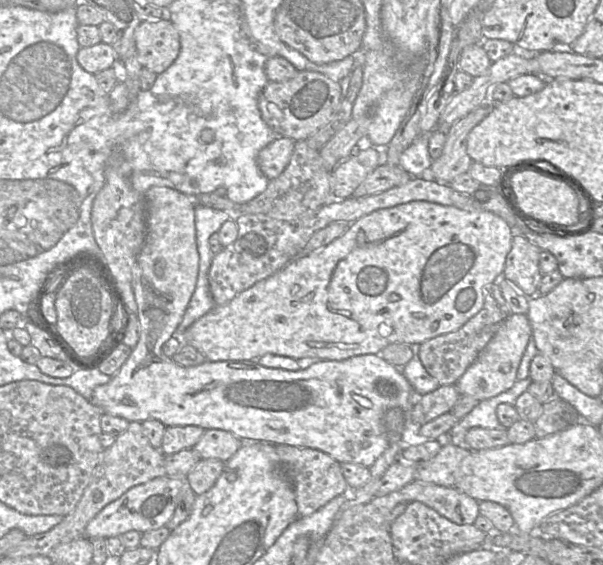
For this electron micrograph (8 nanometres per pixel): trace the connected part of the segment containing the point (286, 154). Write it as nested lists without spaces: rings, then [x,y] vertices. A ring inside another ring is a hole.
[[[278,136],[259,151],[258,167],[269,180],[275,179],[285,170],[293,154],[294,145],[293,139]]]

